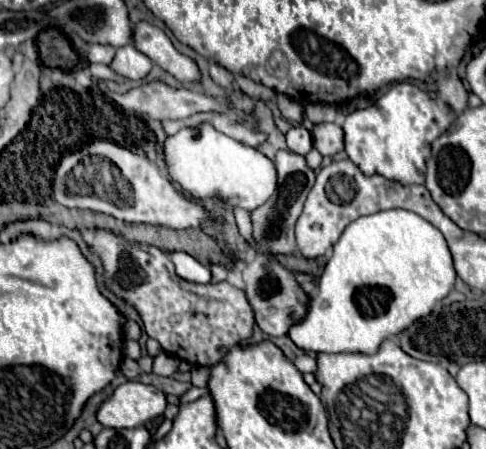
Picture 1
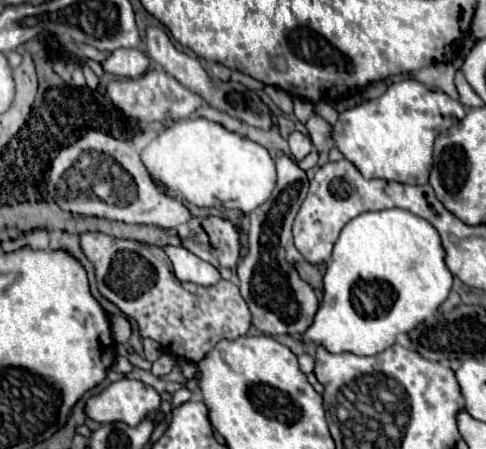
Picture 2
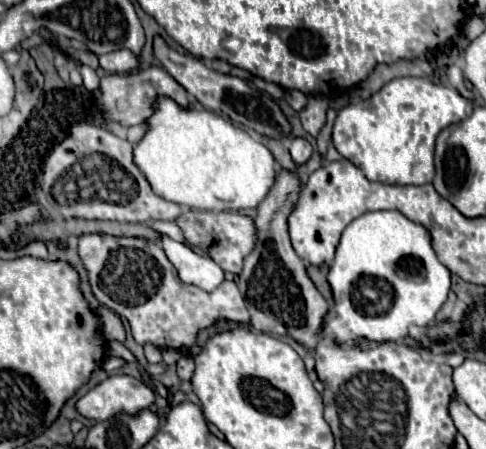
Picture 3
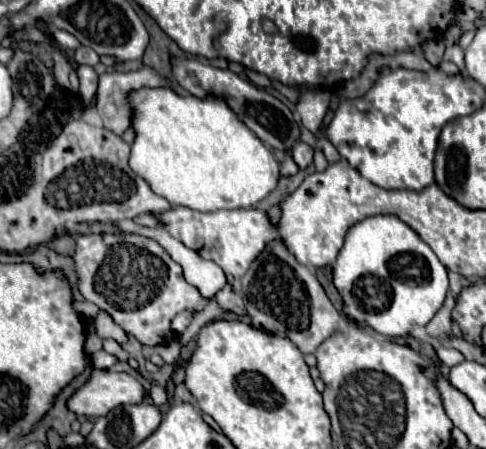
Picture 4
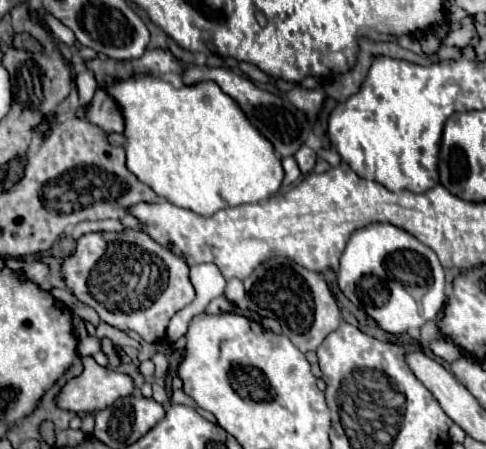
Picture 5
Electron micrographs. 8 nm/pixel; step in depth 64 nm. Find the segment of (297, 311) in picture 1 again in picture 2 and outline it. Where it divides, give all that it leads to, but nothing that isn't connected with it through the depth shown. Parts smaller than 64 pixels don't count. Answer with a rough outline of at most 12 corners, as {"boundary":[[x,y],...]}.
{"boundary":[[276,158],[238,264],[252,324],[302,336],[320,298],[296,270],[292,220],[308,176]]}

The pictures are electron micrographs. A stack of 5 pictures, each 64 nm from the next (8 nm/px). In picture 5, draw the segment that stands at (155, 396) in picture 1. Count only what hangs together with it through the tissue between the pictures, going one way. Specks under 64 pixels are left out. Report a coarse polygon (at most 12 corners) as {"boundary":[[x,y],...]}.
{"boundary":[[82,358],[56,404],[86,414],[134,392],[132,378]]}

